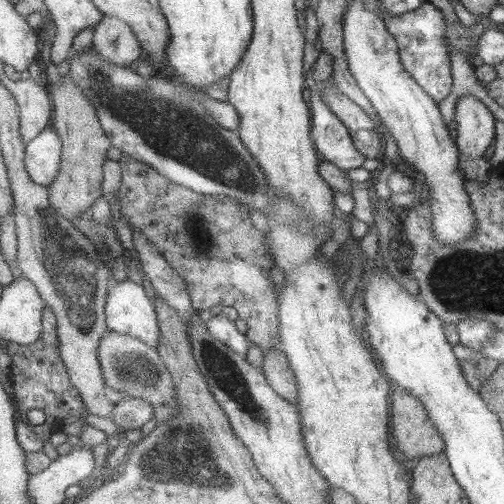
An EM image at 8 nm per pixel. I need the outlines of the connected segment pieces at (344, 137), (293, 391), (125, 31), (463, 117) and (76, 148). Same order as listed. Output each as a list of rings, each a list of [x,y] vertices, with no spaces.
[[[332,78],[315,83],[310,89],[310,103],[312,108],[312,128],[310,136],[319,156],[328,160],[337,168],[351,170],[363,164],[365,156],[352,143],[347,128],[331,113],[322,101],[321,86],[334,86]]]
[[[275,348],[263,352],[261,372],[265,375],[269,386],[283,400],[295,405],[298,401],[297,381],[288,367],[289,363],[286,354]]]
[[[103,15],[92,28],[92,38],[95,52],[99,52],[99,56],[109,64],[133,68],[144,56],[136,36],[119,18]]]
[[[459,95],[454,110],[455,130],[452,133],[459,151],[459,167],[463,169],[466,180],[484,181],[491,165],[483,159],[483,154],[487,146],[494,141],[495,118],[485,104],[473,95]]]
[[[66,64],[62,65],[61,77],[63,83],[52,85],[50,92],[54,103],[53,128],[62,138],[64,144],[64,159],[60,174],[48,186],[49,202],[62,216],[74,224],[83,212],[101,196],[101,164],[105,162],[105,152],[110,146],[108,134],[101,129],[97,121],[97,112],[89,104],[87,96],[77,88],[77,84],[68,76]]]

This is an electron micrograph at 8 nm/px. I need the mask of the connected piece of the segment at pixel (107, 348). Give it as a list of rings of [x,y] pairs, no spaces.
[[[107,330],[97,348],[97,360],[103,370],[104,382],[111,390],[119,392],[121,396],[128,396],[128,400],[133,400],[133,403],[147,402],[152,408],[156,426],[174,416],[176,400],[173,381],[155,347],[141,342],[137,337]]]

